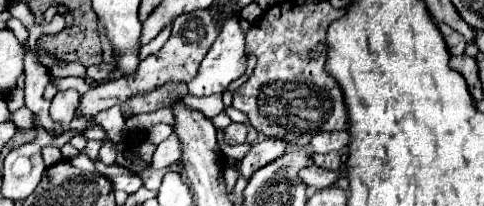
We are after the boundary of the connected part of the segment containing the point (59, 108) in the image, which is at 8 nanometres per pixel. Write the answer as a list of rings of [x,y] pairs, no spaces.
[[[66,90],[66,92],[58,92],[52,100],[50,106],[50,116],[56,122],[72,122],[74,120],[74,110],[80,102],[80,94],[76,90]]]

